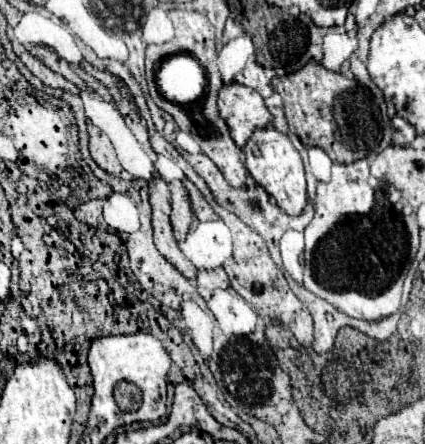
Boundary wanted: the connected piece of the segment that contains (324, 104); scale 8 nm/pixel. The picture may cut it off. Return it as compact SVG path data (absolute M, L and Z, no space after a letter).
M309 60L301 70L293 72L293 74L271 80L271 88L275 92L279 92L283 98L283 108L285 108L289 128L301 138L301 142L305 146L323 148L329 154L329 158L339 164L351 164L351 162L359 160L359 154L355 154L343 142L339 142L338 134L335 135L333 102L335 102L335 94L341 94L343 90L347 90L347 86L355 86L355 82L347 82L347 78L343 74L327 70L325 66L321 66L315 60Z

